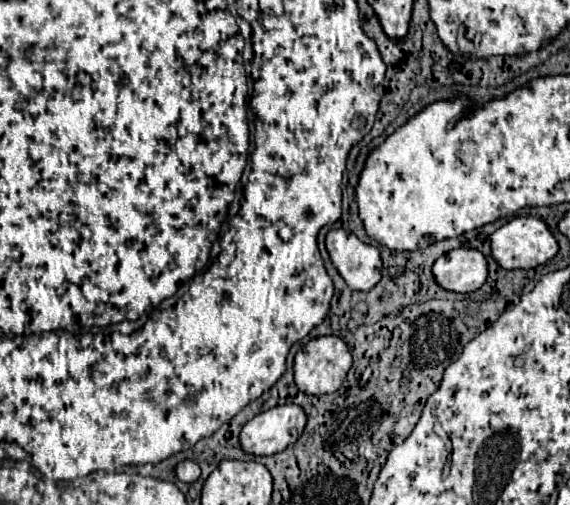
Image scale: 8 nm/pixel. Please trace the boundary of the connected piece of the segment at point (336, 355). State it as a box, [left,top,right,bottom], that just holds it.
[294,335,352,395]

